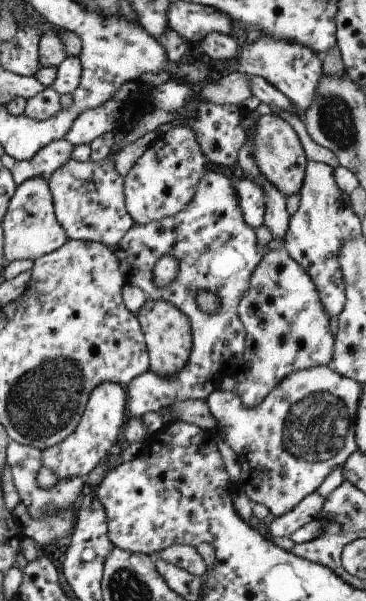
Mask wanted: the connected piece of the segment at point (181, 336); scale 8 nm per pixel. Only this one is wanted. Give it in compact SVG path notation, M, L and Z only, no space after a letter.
M150 298L135 315L147 344L150 370L158 373L162 378L173 377L174 373L182 370L191 353L193 342L189 318L171 302Z

